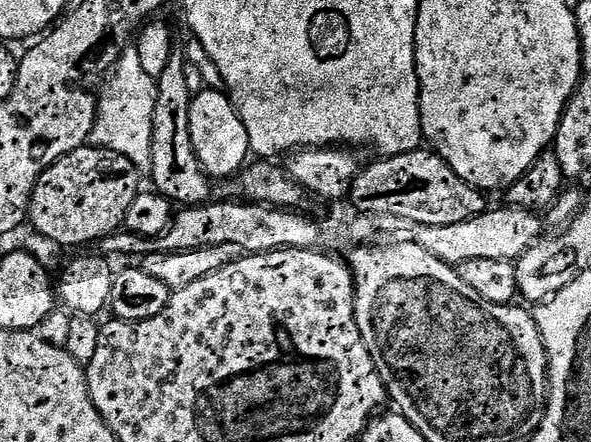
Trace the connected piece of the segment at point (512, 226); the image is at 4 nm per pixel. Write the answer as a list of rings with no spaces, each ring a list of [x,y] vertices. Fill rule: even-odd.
[[[503,205],[497,211],[485,209],[481,215],[462,221],[458,225],[442,225],[441,227],[420,227],[418,241],[430,253],[444,263],[459,265],[467,259],[490,257],[491,259],[519,259],[529,245],[541,238],[540,218],[537,212],[527,207]]]

